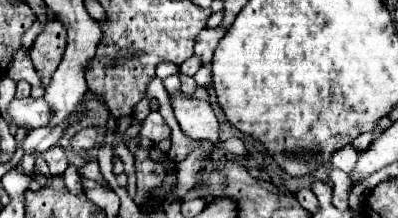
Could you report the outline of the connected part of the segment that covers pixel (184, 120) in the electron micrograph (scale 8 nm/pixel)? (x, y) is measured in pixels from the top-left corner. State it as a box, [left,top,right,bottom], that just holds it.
[163,74,219,146]

